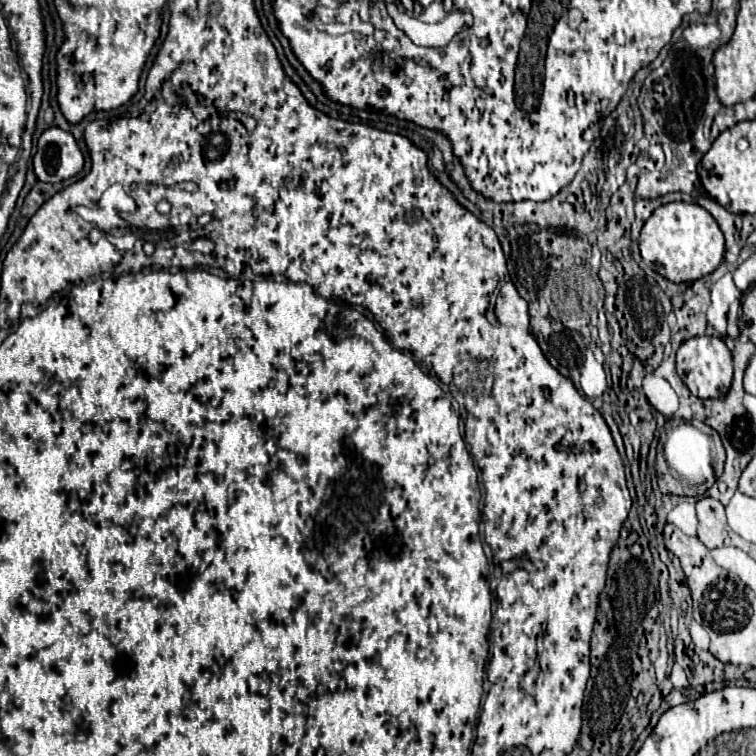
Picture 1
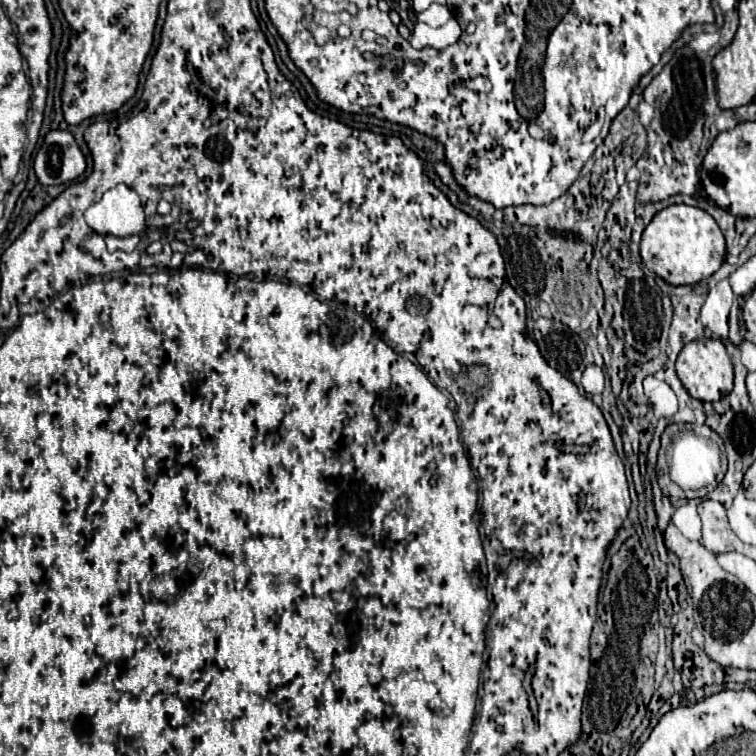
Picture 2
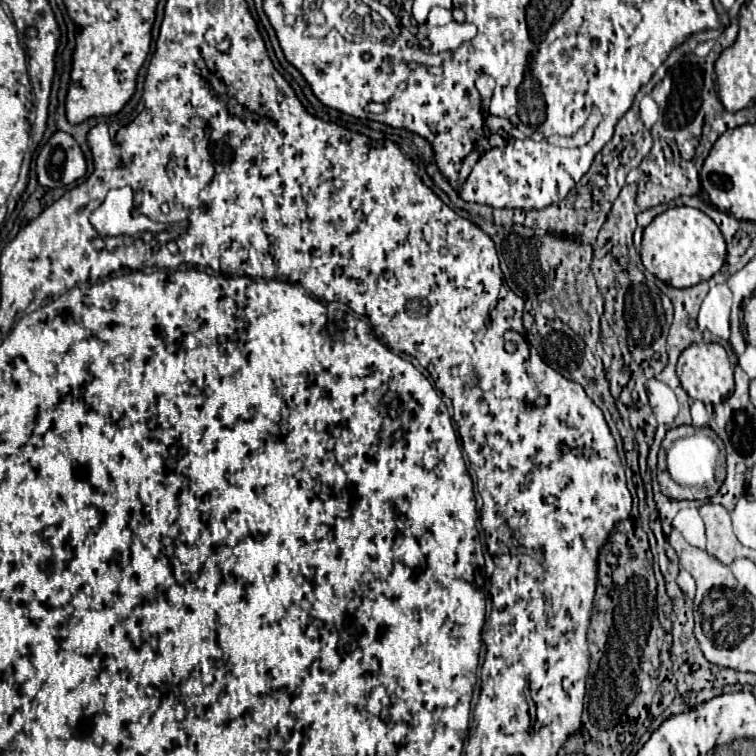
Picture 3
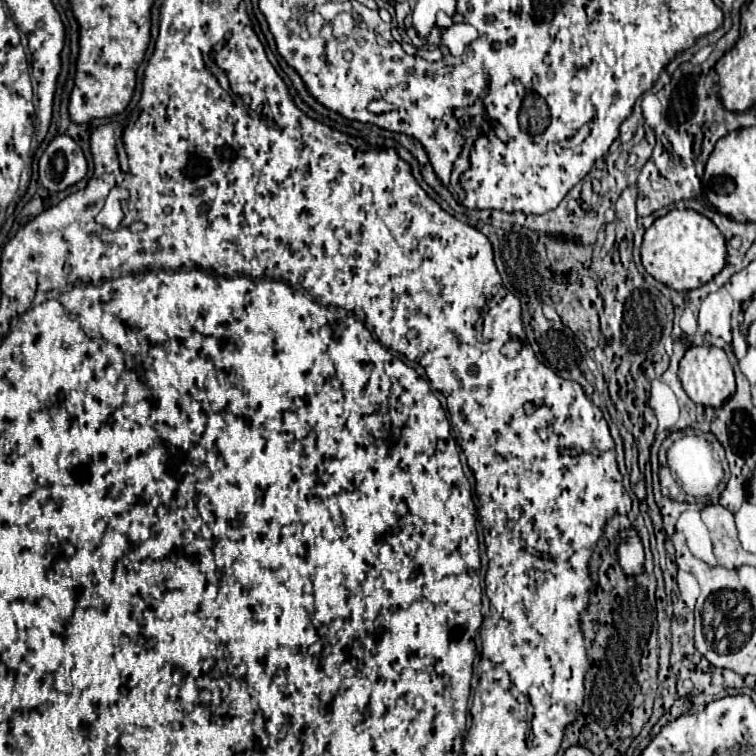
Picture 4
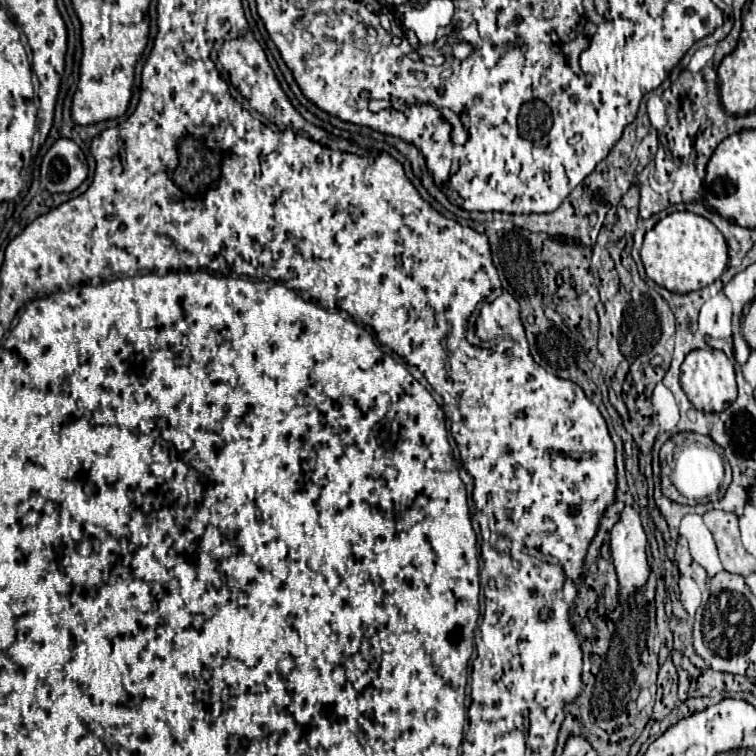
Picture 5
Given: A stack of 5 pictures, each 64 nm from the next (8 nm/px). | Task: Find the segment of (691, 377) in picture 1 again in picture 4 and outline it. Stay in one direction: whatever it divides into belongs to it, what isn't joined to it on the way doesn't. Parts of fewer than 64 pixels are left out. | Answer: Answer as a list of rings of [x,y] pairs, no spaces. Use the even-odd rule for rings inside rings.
[[[706,344],[704,346],[690,346],[684,354],[684,358],[680,360],[678,376],[680,376],[684,392],[696,404],[702,404],[702,406],[720,408],[720,404],[724,404],[724,400],[728,396],[732,396],[732,392],[736,390],[732,364],[730,364],[726,352],[722,348],[716,348],[716,346],[706,346]]]

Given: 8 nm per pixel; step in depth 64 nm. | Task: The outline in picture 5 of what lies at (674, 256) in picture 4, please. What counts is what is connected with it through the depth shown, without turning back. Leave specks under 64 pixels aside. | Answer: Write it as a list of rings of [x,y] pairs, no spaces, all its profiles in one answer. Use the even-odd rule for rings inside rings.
[[[688,210],[672,212],[648,230],[640,254],[648,278],[678,294],[688,294],[712,284],[728,266],[728,246],[720,230],[710,220]]]

